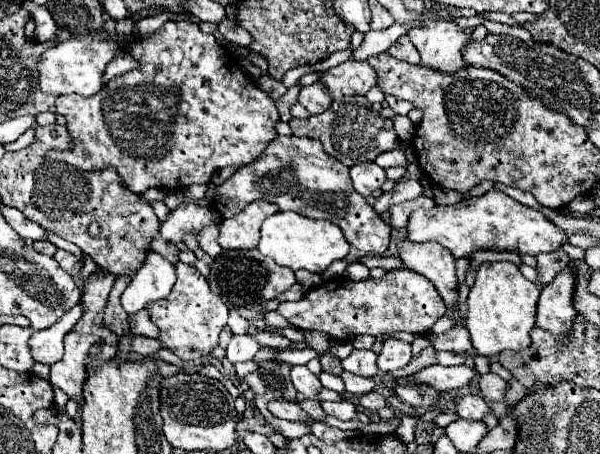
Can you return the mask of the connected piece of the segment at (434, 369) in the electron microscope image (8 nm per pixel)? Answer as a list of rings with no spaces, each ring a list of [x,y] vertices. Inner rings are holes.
[[[429,366],[423,368],[421,372],[417,372],[411,380],[415,384],[429,384],[439,392],[453,392],[453,390],[461,390],[465,386],[469,386],[477,376],[477,370],[471,366],[453,366],[453,368],[445,368],[445,366]]]

